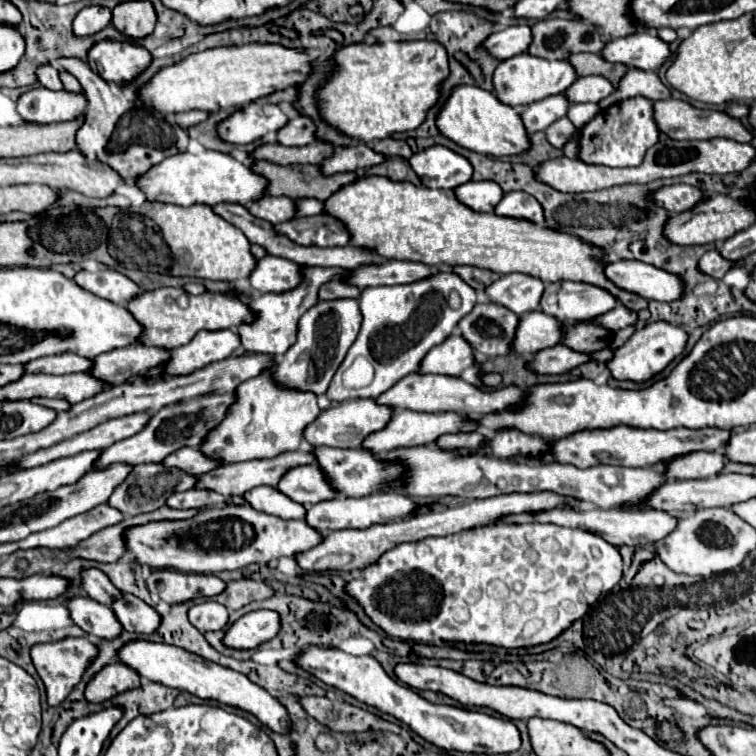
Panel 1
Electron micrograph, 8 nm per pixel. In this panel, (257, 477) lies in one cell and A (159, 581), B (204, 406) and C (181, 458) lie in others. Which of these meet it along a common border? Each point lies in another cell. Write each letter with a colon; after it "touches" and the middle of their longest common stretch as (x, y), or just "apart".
A: apart
B: apart
C: touches (211, 469)

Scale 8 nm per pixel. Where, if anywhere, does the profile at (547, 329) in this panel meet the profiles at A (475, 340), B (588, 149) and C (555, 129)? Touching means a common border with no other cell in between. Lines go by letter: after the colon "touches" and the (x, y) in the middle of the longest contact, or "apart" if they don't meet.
A: touches (515, 334)
B: apart
C: apart

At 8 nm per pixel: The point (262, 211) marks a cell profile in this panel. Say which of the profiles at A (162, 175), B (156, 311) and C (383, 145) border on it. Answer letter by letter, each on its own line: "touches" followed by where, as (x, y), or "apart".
A: touches (256, 200)
B: apart
C: apart

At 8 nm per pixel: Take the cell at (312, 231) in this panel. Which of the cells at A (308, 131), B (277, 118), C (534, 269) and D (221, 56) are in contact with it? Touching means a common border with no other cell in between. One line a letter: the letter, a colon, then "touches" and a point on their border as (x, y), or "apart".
A: apart
B: apart
C: touches (342, 223)
D: apart

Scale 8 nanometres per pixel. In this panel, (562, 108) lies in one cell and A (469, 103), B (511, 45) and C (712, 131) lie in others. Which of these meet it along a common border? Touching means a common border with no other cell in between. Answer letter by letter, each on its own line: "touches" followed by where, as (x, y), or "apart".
A: touches (523, 123)
B: apart
C: apart

